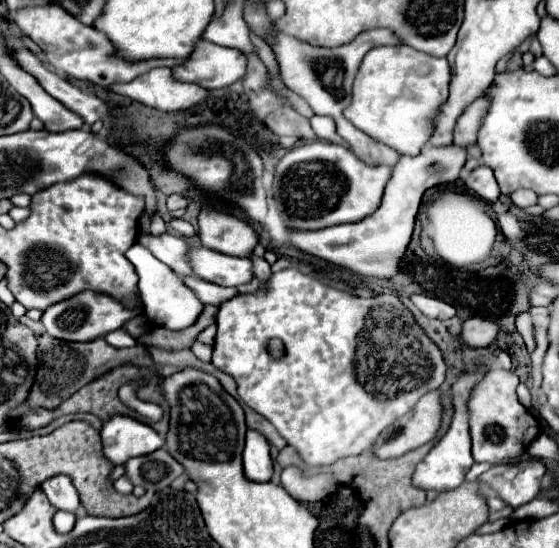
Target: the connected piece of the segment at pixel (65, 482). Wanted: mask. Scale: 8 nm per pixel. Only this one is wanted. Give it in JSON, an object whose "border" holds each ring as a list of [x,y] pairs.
{"border":[[[53,476],[41,484],[41,490],[47,494],[49,502],[53,502],[53,506],[57,510],[65,510],[65,512],[73,512],[73,514],[79,512],[79,508],[81,508],[79,494],[77,494],[75,486],[71,484],[69,476]]]}

